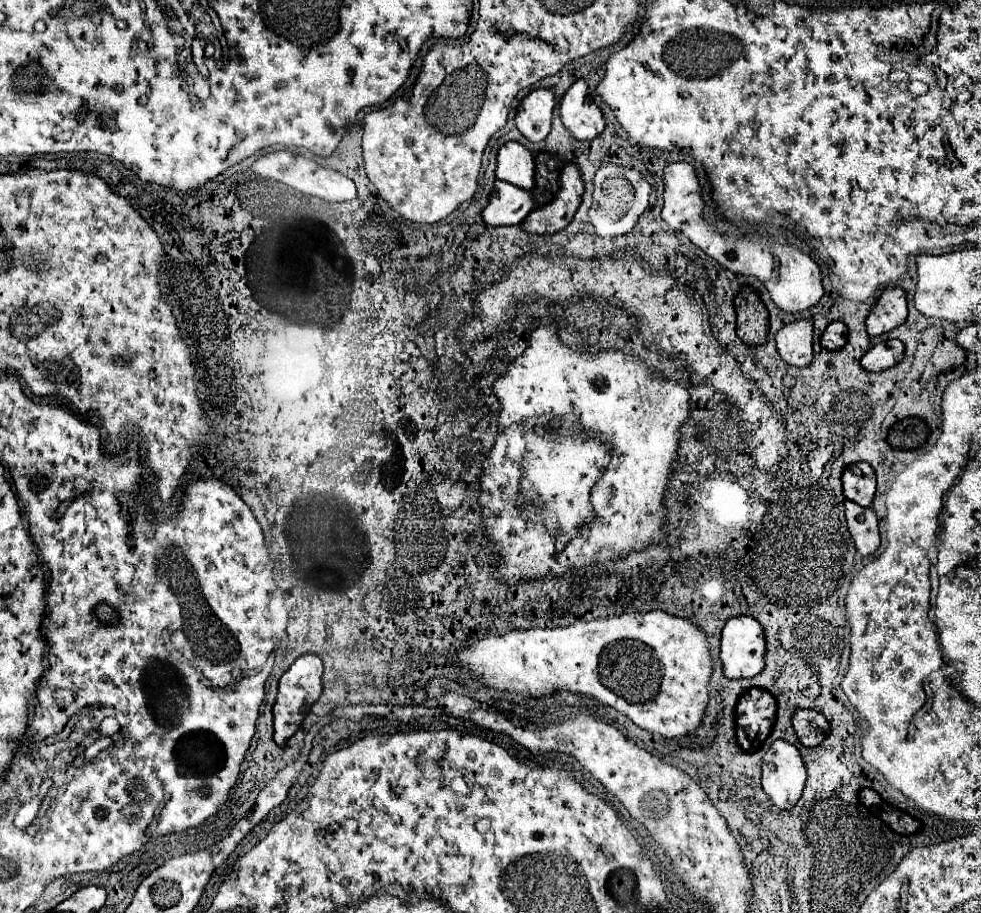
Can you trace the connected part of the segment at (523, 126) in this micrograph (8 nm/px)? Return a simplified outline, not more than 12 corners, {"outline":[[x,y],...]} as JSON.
{"outline":[[533,89],[519,105],[515,123],[529,141],[551,131],[555,93]]}

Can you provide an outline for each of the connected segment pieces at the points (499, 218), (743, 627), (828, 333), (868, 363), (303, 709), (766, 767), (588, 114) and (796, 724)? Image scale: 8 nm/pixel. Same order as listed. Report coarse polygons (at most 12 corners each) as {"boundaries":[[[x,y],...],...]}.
{"boundaries":[[[495,181],[483,221],[521,225],[535,201],[529,191]],[[753,617],[721,633],[727,679],[763,671],[765,635]],[[833,321],[821,335],[821,347],[837,351],[847,343],[847,327]],[[887,339],[861,357],[865,371],[883,371],[903,357],[903,343]],[[301,655],[279,679],[275,743],[299,729],[323,693],[323,661]],[[775,741],[761,785],[779,809],[793,807],[807,771],[799,751]],[[585,79],[563,95],[559,113],[577,139],[605,129],[603,113]],[[797,709],[791,719],[797,739],[815,747],[829,731],[817,711]]]}

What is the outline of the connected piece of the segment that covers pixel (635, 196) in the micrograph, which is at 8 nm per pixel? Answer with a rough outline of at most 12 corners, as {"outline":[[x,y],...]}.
{"outline":[[623,165],[595,173],[589,219],[611,239],[631,231],[651,185]]}

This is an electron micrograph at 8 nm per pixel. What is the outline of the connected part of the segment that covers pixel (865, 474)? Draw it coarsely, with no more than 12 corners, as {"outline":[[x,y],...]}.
{"outline":[[853,463],[841,477],[849,501],[869,507],[875,493],[875,471]]}

